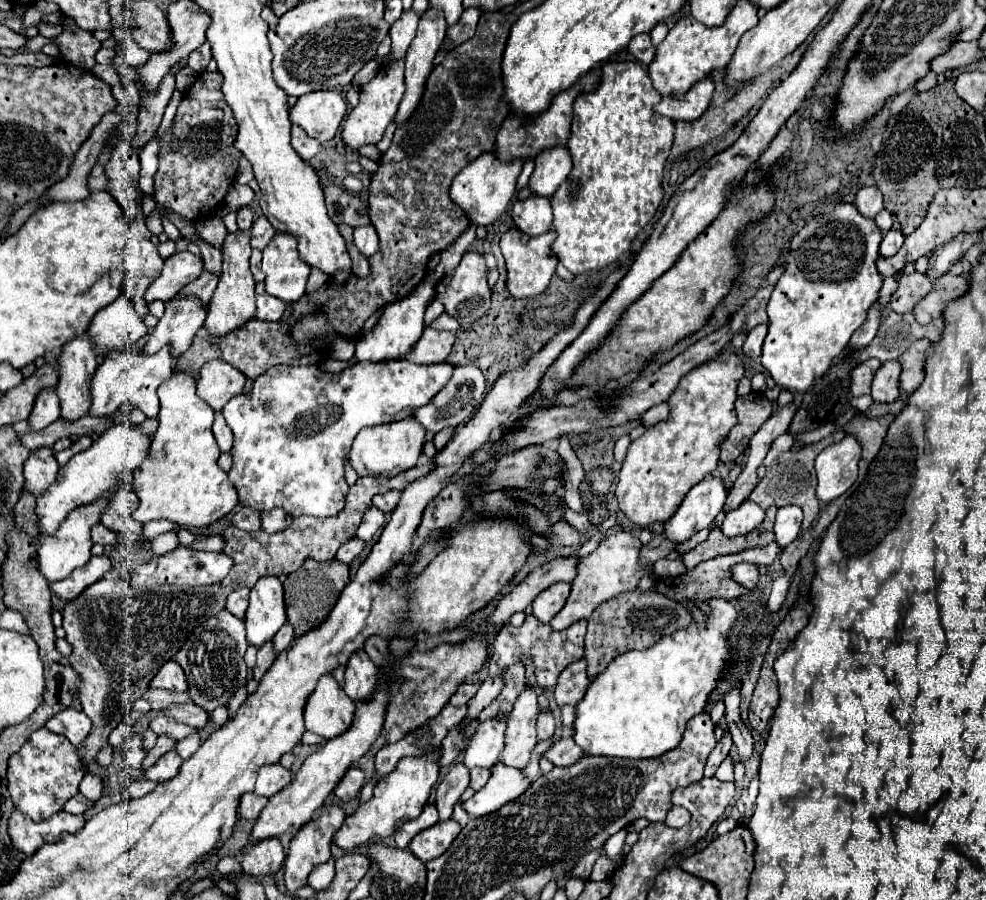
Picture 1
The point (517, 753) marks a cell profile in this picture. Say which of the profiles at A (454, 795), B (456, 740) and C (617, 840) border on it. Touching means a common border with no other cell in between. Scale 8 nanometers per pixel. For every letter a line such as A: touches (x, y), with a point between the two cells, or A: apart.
A: apart
B: apart
C: apart

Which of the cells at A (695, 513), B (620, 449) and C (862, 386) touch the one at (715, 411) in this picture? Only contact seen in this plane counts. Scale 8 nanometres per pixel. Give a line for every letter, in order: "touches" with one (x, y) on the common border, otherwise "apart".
A: touches (684, 497)
B: touches (626, 452)
C: apart

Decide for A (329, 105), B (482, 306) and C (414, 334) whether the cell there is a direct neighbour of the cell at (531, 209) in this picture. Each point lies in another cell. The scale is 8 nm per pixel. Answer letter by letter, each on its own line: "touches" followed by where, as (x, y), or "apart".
A: apart
B: apart
C: apart

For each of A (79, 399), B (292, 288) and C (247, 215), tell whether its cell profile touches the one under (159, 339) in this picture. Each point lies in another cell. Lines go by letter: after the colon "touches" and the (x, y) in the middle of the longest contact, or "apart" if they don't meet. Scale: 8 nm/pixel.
A: apart
B: apart
C: apart

